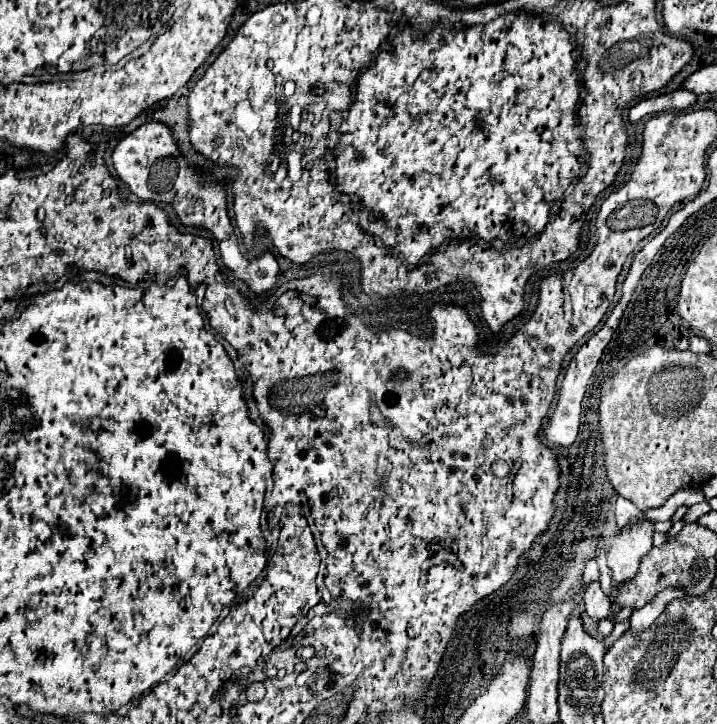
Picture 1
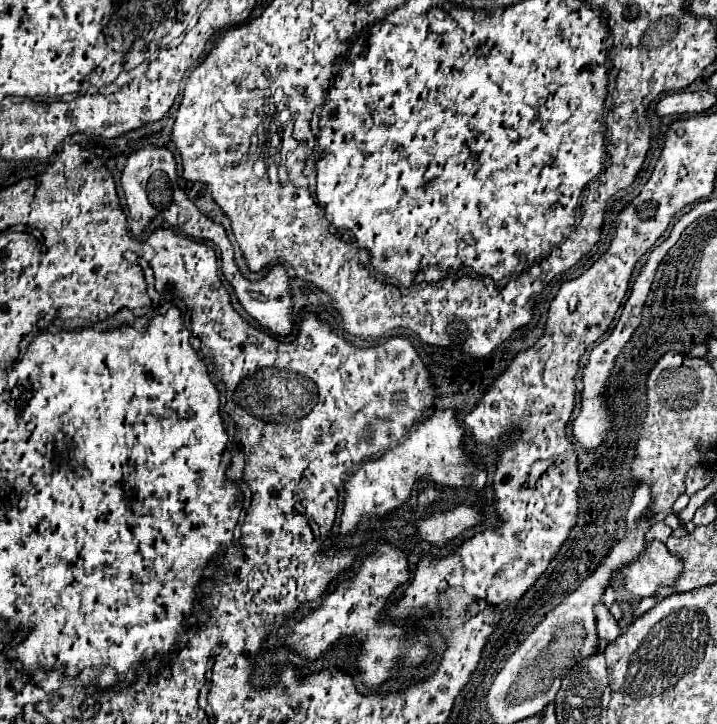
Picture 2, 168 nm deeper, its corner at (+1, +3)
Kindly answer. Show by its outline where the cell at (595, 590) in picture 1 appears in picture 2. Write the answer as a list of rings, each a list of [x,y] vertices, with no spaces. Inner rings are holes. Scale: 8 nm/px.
[[[599,602],[599,604],[595,604],[593,610],[597,614],[597,634],[599,634],[599,638],[603,638],[607,642],[615,640],[621,634],[621,630],[619,630],[617,620],[611,616],[609,608],[603,602]]]

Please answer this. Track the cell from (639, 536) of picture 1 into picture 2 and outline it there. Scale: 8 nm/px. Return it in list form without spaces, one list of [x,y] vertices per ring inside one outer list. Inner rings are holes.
[[[651,540],[643,554],[625,566],[625,588],[637,598],[653,596],[661,584],[673,584],[683,564],[661,540]]]

